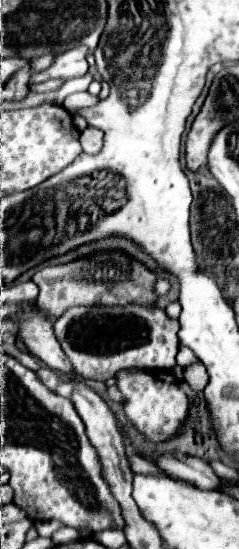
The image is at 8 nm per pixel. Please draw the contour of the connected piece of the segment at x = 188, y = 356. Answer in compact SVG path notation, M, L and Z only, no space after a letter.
M180 347L178 354L176 356L177 365L186 368L190 364L196 362L198 359L194 353L187 347Z

